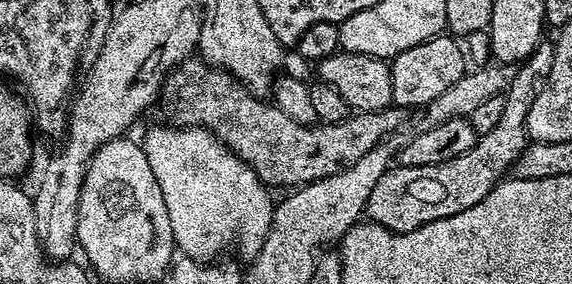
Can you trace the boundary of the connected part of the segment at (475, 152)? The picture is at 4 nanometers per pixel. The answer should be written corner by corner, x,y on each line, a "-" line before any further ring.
545,39
514,72
513,82
504,94
503,119
499,119
491,131
480,134
471,151
463,151
463,155
455,155
455,159
447,159
447,163
398,164
386,171
369,196
368,220
387,227
393,233
406,233
427,223
435,223
435,219
447,219
451,215
459,215
459,211
467,211
467,207
475,207
479,199
506,180
519,155
530,144
529,132
525,129
527,111
531,111
539,91
543,91
551,75
551,63
555,63
555,44

